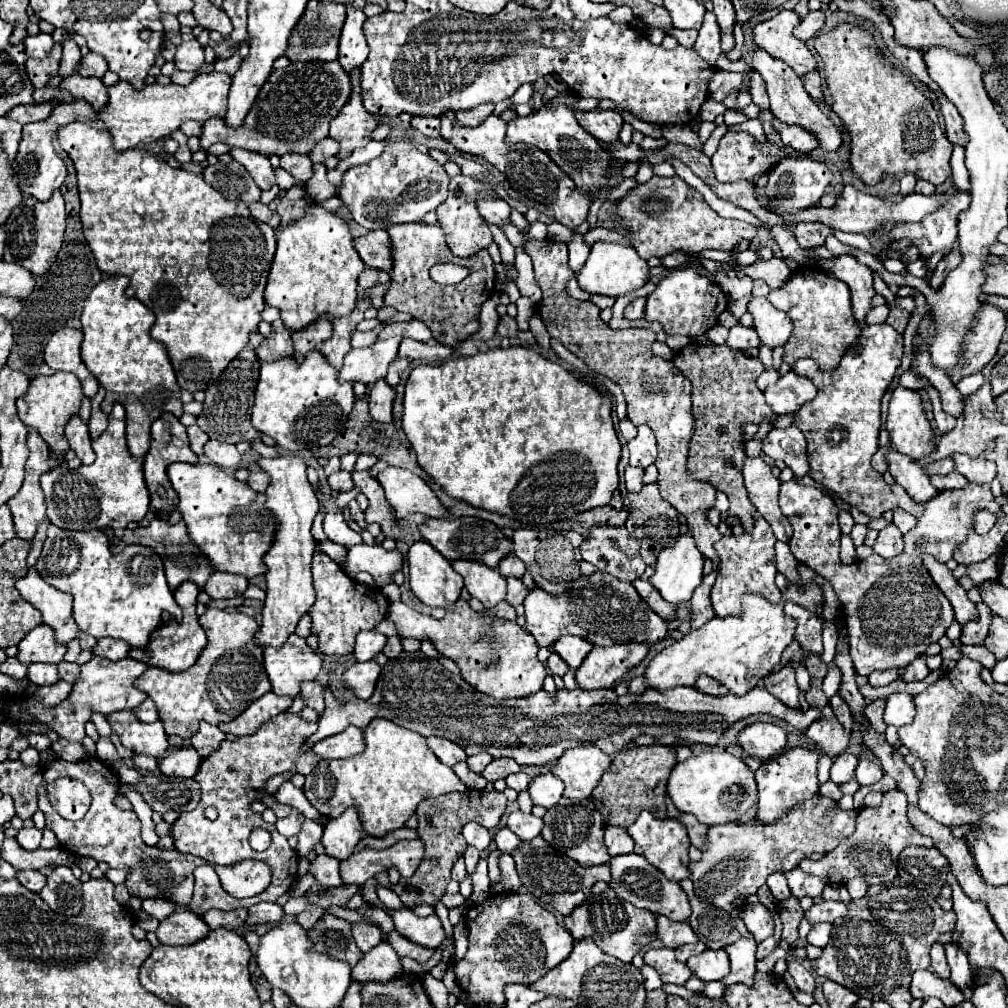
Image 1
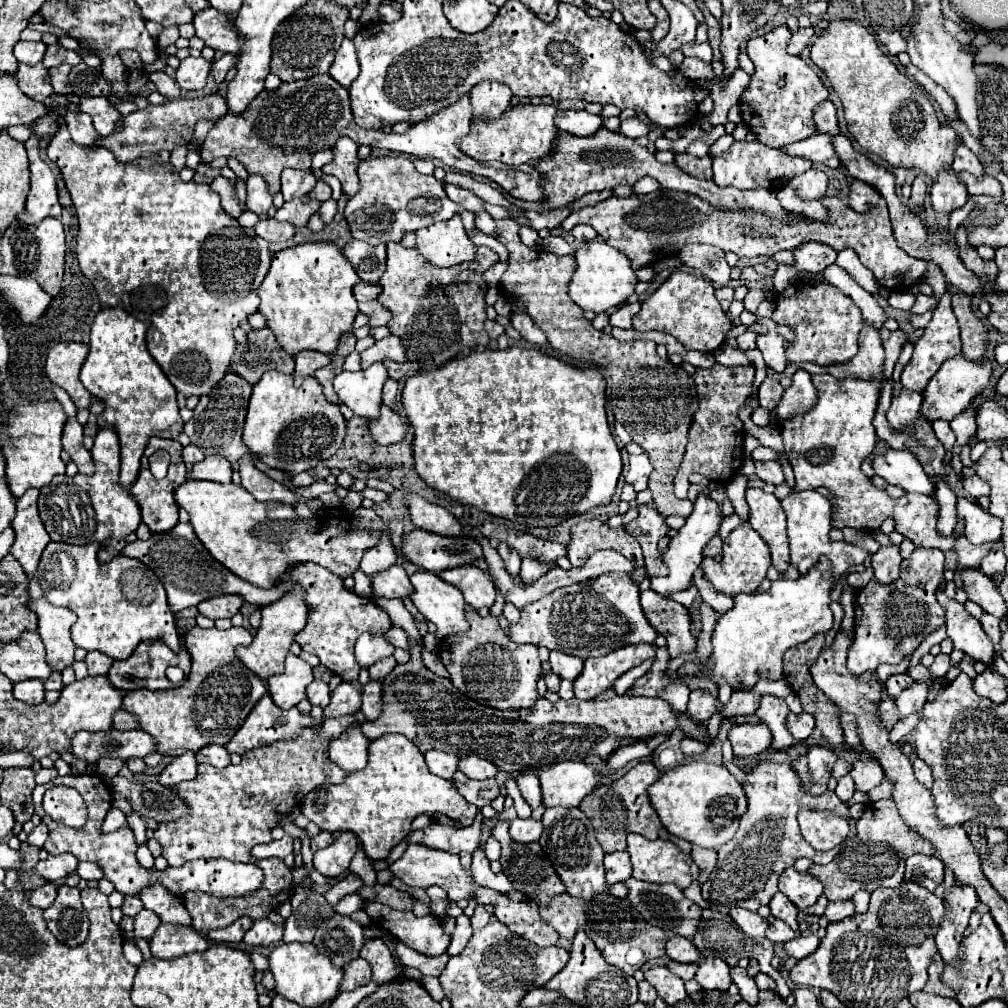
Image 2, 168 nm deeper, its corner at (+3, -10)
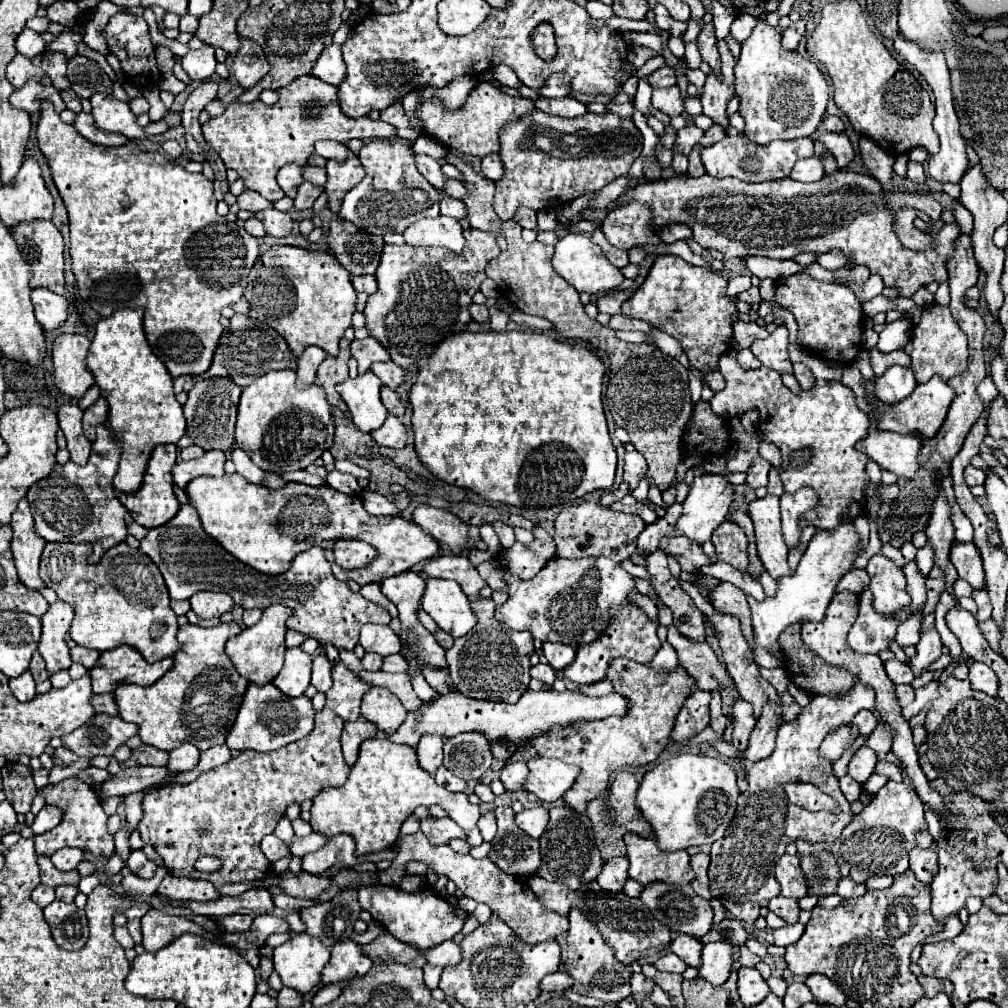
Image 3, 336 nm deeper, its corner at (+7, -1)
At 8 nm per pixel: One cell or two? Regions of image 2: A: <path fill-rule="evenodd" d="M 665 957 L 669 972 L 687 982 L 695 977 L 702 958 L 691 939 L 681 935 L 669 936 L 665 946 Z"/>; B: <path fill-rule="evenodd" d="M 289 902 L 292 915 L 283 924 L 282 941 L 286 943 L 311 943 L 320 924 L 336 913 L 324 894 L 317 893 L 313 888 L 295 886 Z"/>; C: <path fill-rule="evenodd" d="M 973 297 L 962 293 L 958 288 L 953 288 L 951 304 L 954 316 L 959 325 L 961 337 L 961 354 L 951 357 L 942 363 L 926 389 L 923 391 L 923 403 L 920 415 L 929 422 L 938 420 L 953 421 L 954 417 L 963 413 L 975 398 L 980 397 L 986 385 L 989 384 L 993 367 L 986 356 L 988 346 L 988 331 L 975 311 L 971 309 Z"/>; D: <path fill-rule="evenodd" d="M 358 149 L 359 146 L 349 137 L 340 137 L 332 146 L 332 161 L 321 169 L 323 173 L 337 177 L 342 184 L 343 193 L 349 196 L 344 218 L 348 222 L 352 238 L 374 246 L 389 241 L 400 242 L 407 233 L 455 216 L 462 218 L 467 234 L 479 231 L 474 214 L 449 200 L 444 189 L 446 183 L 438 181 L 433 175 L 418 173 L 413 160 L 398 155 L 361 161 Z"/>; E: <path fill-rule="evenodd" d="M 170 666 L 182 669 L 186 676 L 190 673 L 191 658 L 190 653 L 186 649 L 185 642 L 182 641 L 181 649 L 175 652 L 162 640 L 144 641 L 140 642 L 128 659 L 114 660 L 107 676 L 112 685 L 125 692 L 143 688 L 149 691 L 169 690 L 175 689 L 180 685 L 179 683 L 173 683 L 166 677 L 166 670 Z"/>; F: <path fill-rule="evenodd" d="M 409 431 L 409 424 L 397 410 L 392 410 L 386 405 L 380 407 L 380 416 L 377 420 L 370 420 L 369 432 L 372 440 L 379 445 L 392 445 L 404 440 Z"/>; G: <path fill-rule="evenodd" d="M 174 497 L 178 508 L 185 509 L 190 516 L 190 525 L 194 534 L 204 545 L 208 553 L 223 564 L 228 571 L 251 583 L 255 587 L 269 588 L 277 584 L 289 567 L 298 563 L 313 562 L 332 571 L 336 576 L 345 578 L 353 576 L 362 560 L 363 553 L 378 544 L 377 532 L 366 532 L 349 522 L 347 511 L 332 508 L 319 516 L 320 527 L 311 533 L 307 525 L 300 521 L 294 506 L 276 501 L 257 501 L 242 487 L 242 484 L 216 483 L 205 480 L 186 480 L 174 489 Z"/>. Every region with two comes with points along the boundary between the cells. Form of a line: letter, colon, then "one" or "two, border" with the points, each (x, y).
A: two, border (668, 960), (683, 962), (698, 962)
B: one
C: two, border (961, 354), (969, 360), (975, 360), (985, 354)
D: two, border (361, 161), (357, 165), (356, 170), (358, 177), (357, 190), (349, 196)
E: one
F: one
G: one

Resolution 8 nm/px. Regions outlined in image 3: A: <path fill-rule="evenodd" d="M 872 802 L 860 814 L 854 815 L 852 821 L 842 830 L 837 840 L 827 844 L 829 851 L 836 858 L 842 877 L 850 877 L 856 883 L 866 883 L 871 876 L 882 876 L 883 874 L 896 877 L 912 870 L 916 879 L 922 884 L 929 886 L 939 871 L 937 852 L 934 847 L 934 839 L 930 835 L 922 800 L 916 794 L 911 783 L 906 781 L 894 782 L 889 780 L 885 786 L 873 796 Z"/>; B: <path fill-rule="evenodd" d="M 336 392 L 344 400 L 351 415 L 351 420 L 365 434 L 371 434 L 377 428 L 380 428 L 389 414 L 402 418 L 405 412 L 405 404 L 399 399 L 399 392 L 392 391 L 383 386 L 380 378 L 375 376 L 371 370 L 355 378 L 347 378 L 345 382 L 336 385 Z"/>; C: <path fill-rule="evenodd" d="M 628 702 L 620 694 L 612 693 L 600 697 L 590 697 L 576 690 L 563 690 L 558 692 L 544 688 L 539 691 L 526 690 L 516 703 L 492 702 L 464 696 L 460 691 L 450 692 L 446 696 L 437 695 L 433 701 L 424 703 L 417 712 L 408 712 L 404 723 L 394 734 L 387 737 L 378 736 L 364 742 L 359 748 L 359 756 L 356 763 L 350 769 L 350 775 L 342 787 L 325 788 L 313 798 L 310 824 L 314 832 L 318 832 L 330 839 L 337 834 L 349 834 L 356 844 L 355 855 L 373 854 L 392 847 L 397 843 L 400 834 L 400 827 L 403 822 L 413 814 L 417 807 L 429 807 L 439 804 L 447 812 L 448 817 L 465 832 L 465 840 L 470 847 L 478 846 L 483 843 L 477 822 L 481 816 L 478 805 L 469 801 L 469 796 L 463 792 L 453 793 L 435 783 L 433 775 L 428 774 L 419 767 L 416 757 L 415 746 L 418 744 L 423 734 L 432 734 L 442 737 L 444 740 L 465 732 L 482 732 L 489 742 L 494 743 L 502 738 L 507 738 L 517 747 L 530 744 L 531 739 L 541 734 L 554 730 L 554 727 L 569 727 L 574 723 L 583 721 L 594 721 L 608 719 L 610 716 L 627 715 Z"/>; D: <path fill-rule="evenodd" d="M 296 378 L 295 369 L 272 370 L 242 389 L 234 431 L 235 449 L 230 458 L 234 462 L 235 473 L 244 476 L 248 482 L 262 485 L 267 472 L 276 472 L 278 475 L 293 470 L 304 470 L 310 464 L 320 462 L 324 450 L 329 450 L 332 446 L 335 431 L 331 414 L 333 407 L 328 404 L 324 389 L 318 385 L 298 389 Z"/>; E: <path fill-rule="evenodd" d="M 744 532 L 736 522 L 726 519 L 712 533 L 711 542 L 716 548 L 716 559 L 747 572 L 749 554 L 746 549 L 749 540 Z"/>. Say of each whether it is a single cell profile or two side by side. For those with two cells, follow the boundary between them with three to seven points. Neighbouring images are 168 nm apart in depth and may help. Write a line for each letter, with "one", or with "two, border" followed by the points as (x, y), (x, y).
A: two, border (933, 846), (926, 848), (914, 847), (908, 853), (909, 869)
B: two, border (383, 386), (380, 389), (380, 398), (389, 413)
C: two, border (387, 738), (401, 743), (414, 748)
D: two, border (235, 448), (239, 447), (266, 472)
E: one

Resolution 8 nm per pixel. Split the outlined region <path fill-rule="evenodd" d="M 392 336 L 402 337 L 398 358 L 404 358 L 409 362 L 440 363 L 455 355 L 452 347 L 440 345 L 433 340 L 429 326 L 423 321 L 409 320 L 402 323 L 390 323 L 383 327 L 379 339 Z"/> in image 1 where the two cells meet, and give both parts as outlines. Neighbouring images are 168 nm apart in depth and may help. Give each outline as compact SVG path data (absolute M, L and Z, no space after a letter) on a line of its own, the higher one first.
M418 320L390 323L383 327L379 339L390 338L392 336L414 339L414 341L422 342L433 340L433 334L429 326L423 323L423 321Z
M402 338L398 349L398 358L417 363L421 361L428 364L440 363L454 355L455 352L452 347L440 345L435 340L422 342Z

